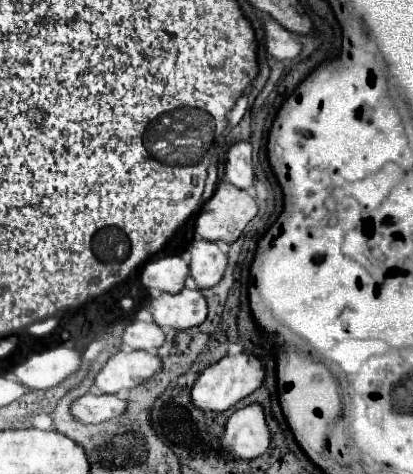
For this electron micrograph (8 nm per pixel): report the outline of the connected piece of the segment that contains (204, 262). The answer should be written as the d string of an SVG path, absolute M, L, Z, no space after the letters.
M194 239L190 245L190 275L196 281L198 289L214 287L226 269L228 257L220 251L220 247L206 239Z

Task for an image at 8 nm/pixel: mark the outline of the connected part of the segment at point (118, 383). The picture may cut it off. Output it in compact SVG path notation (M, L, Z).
M121 342L118 352L94 377L94 385L102 393L120 393L150 379L156 371L160 371L158 355L122 347Z

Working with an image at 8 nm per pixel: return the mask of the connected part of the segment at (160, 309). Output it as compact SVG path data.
M182 289L178 293L162 293L148 301L154 323L162 329L190 329L206 319L206 299L198 289Z

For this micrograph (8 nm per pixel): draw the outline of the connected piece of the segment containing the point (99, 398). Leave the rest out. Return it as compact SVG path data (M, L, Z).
M86 393L70 405L70 415L76 421L84 421L90 425L90 423L102 423L108 419L116 419L124 413L124 409L126 409L126 401L120 399L118 395Z

